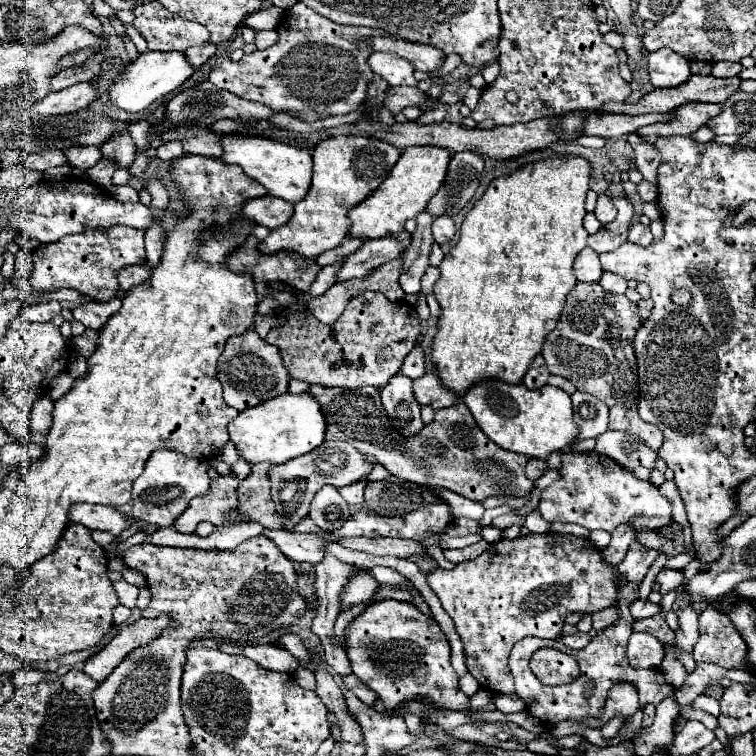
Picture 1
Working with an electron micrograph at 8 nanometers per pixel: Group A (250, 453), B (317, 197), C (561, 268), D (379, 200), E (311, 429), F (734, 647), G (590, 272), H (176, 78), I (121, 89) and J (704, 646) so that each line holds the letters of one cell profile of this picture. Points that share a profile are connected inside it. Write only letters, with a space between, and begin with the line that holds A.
A E
B
C
D
F J
G
H I

